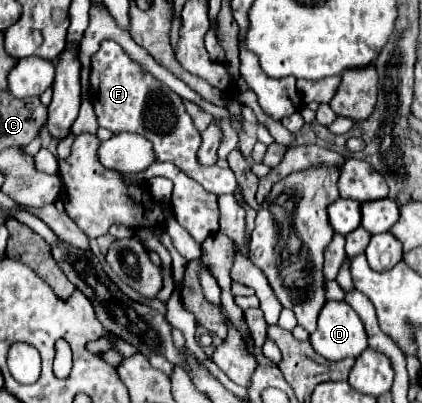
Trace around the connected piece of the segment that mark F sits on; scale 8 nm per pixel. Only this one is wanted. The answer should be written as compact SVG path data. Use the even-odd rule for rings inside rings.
M104 40L100 50L90 58L90 98L94 102L98 124L102 128L108 128L112 134L142 134L154 144L154 154L158 162L176 164L206 190L220 190L218 194L234 192L236 178L230 168L202 166L198 162L200 132L184 110L180 96L168 90L152 74L144 72L136 62L132 62L124 48L114 40Z

